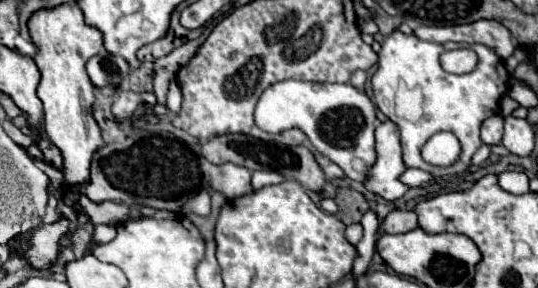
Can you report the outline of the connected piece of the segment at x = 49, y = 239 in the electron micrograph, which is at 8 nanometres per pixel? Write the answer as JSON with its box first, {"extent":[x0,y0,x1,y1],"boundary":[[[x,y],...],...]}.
{"extent":[18,219,68,269],"boundary":[[[60,219],[52,225],[42,225],[30,233],[26,233],[22,239],[18,239],[18,243],[24,241],[32,241],[32,249],[24,251],[22,255],[26,255],[28,263],[36,269],[48,269],[60,249],[60,239],[68,233],[68,221]]]}

